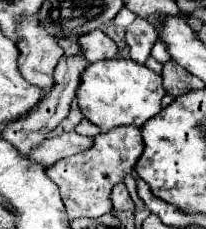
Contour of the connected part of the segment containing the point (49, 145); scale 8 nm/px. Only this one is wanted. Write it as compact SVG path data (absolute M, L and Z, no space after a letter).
M68 131L58 137L46 139L38 149L34 149L30 153L30 157L40 161L44 167L48 167L50 163L56 163L64 157L70 157L70 155L76 155L76 153L90 149L90 143L94 143L94 137L80 135L76 131Z

